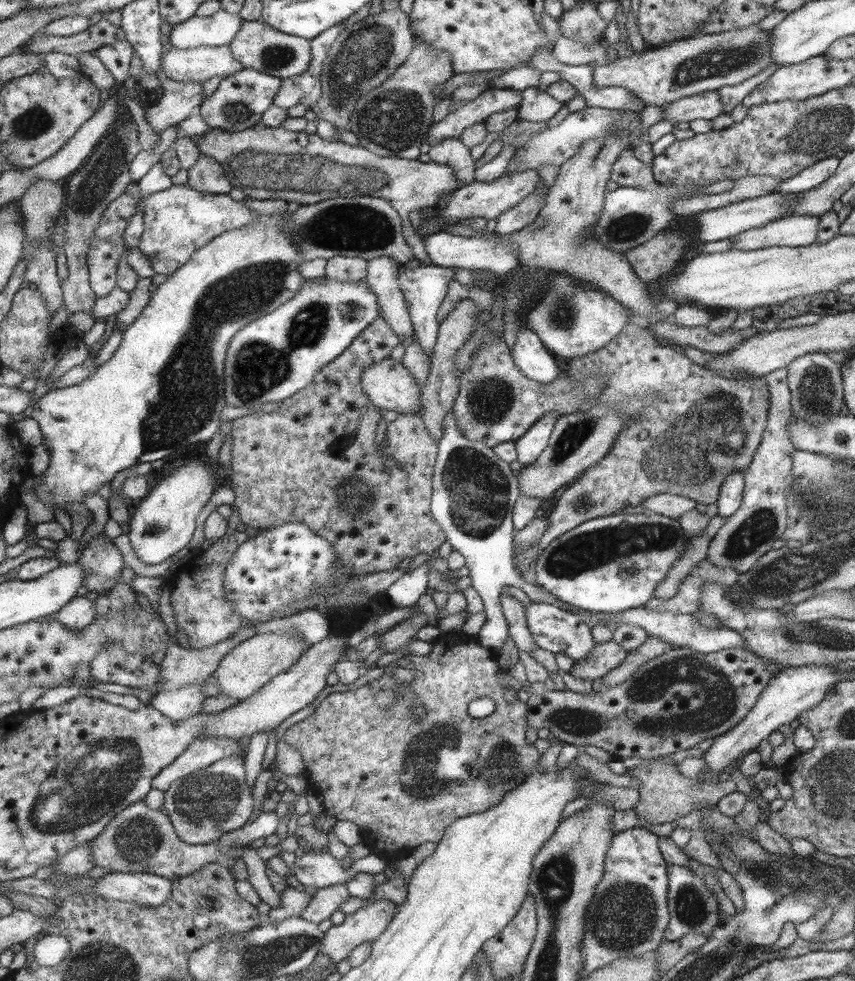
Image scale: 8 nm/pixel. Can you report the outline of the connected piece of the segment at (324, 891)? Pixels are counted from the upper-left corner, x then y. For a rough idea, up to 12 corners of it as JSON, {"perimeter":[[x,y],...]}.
{"perimeter":[[345,884],[317,889],[301,918],[330,919],[350,894]]}

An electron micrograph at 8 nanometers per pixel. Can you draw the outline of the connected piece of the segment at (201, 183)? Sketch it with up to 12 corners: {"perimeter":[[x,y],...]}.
{"perimeter":[[201,154],[187,171],[187,185],[220,195],[234,188],[222,164]]}

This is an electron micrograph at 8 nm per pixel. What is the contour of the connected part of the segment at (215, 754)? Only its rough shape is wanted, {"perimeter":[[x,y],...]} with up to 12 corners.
{"perimeter":[[199,738],[157,774],[152,787],[166,792],[174,781],[217,760],[242,757],[238,740]]}

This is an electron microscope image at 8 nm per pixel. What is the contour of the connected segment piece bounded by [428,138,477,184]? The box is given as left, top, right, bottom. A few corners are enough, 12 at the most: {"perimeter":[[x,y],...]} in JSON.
{"perimeter":[[459,138],[430,146],[435,163],[451,166],[464,184],[477,169],[470,150]]}

